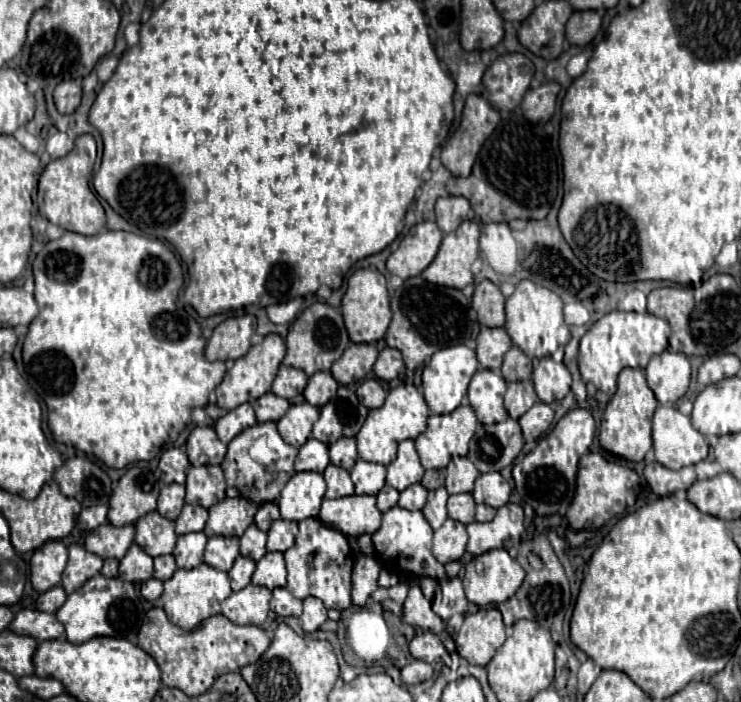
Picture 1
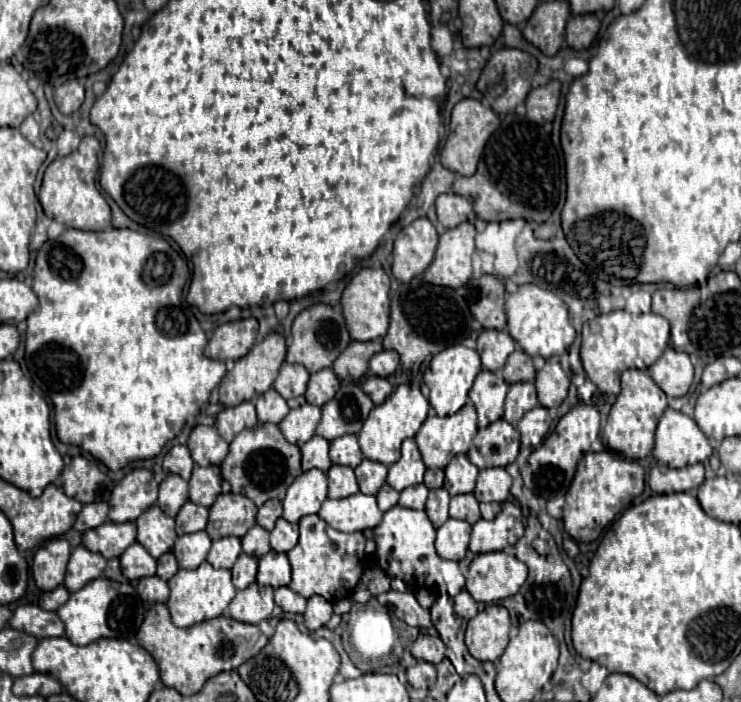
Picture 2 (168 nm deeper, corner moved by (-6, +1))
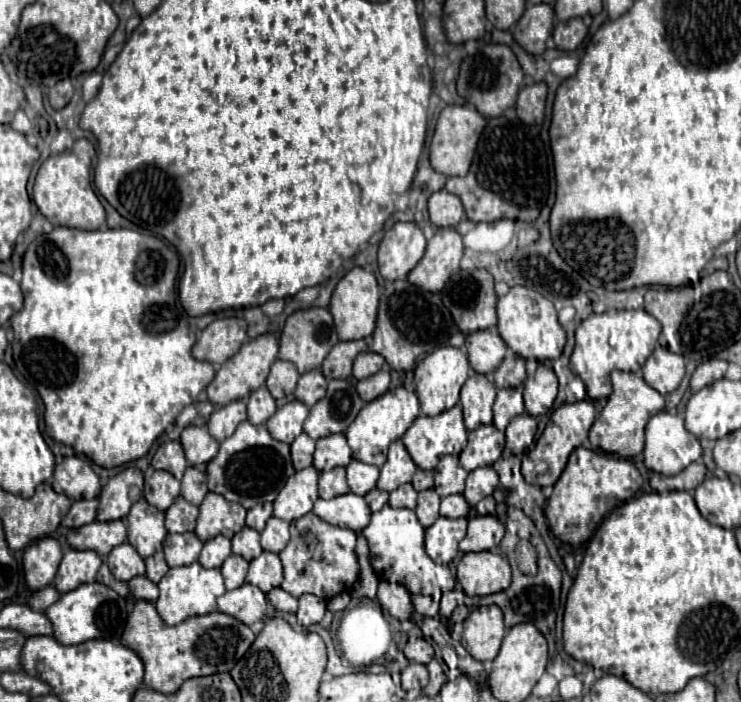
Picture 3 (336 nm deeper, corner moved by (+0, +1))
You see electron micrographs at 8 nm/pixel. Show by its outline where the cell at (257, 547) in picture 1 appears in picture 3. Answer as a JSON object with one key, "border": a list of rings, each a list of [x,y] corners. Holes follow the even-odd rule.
{"border":[[[245,526],[241,532],[237,532],[231,538],[231,544],[233,544],[233,554],[243,556],[245,560],[253,560],[263,552],[263,548],[259,544],[259,532],[249,526]]]}

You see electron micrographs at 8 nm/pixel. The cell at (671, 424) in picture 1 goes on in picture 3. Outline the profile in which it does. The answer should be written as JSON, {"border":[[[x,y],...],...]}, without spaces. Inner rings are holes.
{"border":[[[659,412],[649,420],[649,424],[645,428],[645,450],[643,450],[645,466],[649,470],[665,474],[665,476],[673,476],[673,474],[679,474],[691,462],[699,460],[701,454],[703,454],[703,448],[701,448],[699,440],[691,432],[687,432],[681,416],[677,416],[677,414],[673,416],[669,412]]]}

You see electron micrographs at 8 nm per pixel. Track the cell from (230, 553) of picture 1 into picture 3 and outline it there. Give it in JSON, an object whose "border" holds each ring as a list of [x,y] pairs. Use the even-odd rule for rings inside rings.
{"border":[[[215,536],[203,544],[199,564],[205,568],[221,568],[231,556],[231,540],[225,536]]]}

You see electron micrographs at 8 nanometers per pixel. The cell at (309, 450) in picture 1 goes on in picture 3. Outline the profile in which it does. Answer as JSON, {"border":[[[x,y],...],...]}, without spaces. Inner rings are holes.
{"border":[[[305,432],[295,438],[291,444],[291,458],[295,470],[303,470],[305,466],[313,466],[313,452],[315,452],[315,440],[309,438]]]}

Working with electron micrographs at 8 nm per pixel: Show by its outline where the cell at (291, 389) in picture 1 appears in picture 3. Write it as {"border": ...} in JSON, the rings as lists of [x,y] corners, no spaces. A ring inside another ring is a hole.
{"border":[[[275,360],[267,378],[267,388],[275,398],[283,398],[295,390],[297,380],[299,380],[299,372],[291,362]]]}

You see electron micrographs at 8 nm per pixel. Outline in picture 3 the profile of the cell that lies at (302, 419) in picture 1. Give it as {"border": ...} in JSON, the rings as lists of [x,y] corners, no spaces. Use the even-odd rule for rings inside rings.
{"border":[[[295,400],[295,402],[289,402],[283,408],[279,408],[269,418],[267,428],[275,440],[291,444],[303,432],[303,422],[307,420],[307,416],[309,416],[309,406]]]}

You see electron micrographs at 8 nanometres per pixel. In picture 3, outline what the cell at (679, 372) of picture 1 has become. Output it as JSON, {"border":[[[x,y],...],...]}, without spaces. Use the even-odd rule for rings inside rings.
{"border":[[[657,346],[643,366],[645,382],[649,382],[649,386],[653,386],[663,396],[677,390],[683,376],[685,376],[685,360],[663,346]]]}

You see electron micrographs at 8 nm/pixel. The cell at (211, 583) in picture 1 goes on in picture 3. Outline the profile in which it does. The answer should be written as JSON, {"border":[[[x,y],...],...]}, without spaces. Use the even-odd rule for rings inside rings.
{"border":[[[193,562],[189,566],[171,568],[169,574],[165,574],[165,578],[161,578],[159,598],[157,598],[155,606],[157,606],[157,612],[161,614],[161,618],[169,626],[175,626],[175,624],[181,624],[183,620],[187,620],[191,616],[215,612],[217,610],[217,598],[223,594],[225,594],[225,586],[223,586],[221,570],[207,570],[199,562]]]}

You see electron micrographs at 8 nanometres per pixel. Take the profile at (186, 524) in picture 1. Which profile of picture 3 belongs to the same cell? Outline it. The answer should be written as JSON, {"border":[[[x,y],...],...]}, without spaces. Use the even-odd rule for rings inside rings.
{"border":[[[177,498],[173,502],[173,506],[169,506],[169,510],[165,512],[165,526],[167,532],[175,534],[175,532],[193,532],[195,524],[199,518],[199,508],[185,502],[185,498]]]}

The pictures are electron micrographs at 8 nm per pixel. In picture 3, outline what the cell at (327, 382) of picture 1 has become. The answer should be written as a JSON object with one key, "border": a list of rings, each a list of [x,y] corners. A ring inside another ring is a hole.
{"border":[[[311,370],[305,372],[295,388],[295,398],[301,400],[305,406],[313,406],[315,402],[319,402],[327,392],[327,380],[319,370]]]}

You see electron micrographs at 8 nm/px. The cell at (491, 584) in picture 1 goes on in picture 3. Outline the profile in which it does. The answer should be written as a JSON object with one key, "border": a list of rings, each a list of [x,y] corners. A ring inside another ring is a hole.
{"border":[[[485,550],[469,552],[457,564],[457,580],[467,596],[489,596],[511,586],[511,566],[505,556]]]}

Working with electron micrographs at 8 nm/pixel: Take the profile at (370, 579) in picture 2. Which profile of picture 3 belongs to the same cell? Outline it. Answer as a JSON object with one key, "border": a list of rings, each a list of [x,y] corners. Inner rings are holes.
{"border":[[[385,580],[379,582],[379,592],[377,600],[379,604],[397,620],[409,620],[413,616],[413,604],[409,602],[409,590],[401,584],[389,584]]]}

